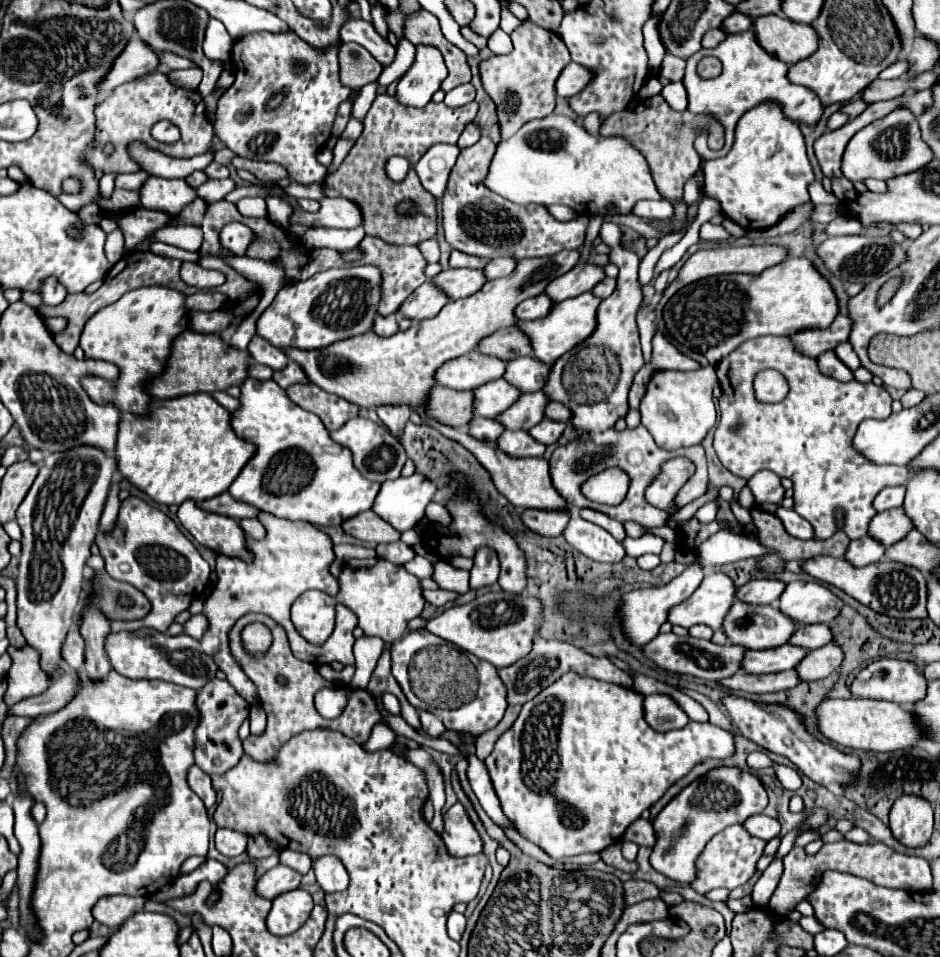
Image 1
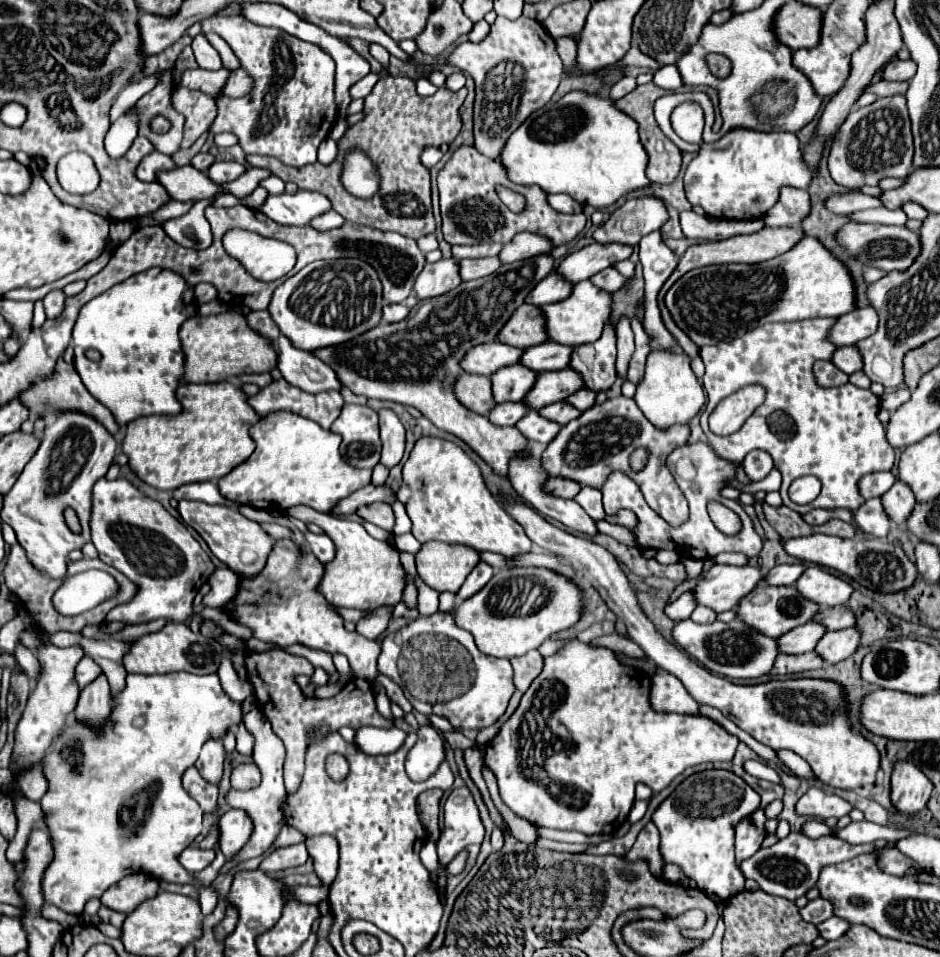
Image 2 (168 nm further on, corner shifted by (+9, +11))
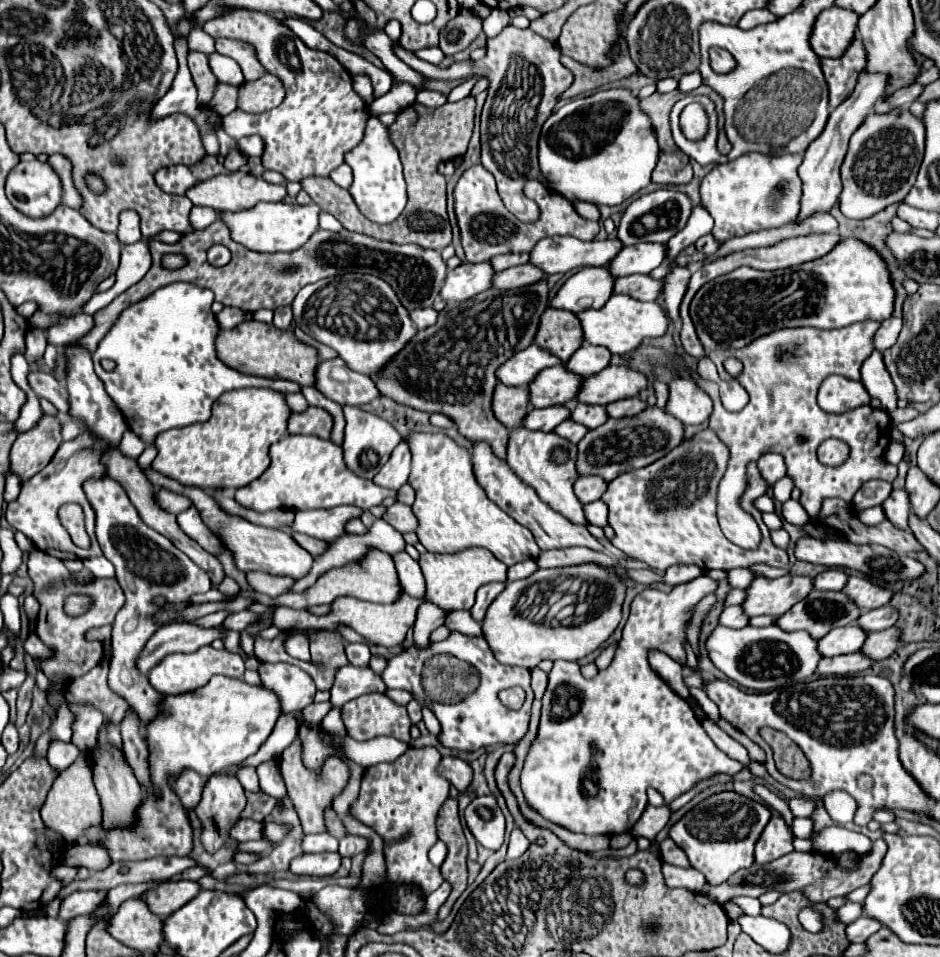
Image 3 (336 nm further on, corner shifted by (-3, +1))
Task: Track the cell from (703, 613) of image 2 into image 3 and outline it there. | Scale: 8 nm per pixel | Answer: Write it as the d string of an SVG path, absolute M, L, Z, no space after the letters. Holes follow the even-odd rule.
M726 606L720 616L720 624L728 628L744 628L748 626L748 620L750 618L744 614L742 606Z

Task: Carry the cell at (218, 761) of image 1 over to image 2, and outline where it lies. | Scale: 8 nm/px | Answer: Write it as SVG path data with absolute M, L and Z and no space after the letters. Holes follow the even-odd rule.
M208 740L202 746L200 758L196 760L196 768L208 782L218 784L218 780L222 776L224 758L226 758L226 748L224 748L222 740Z

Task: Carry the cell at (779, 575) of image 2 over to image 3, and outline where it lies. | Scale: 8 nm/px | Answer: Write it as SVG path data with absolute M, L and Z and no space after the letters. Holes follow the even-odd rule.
M828 568L814 578L814 588L816 590L844 590L846 582L848 582L848 574L844 570Z

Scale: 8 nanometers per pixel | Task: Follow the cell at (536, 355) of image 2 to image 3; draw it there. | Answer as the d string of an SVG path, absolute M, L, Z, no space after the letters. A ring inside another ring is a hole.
M584 344L566 364L568 370L580 374L580 376L592 376L610 366L612 352L606 350L606 346L592 346Z

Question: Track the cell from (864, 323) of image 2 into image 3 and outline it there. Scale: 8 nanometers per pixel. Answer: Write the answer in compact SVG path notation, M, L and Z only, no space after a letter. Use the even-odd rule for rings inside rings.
M892 316L892 318L884 320L884 322L882 322L882 326L880 326L880 330L878 330L878 332L876 332L876 336L874 336L876 350L884 352L886 348L894 346L894 344L896 344L896 340L898 340L900 330L902 330L902 318L894 318L894 316Z

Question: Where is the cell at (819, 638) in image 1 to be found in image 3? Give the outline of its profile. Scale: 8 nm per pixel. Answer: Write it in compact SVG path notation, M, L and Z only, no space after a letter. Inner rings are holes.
M888 604L888 606L876 608L876 610L864 612L864 614L858 618L858 624L860 624L866 632L876 632L876 630L884 630L884 628L894 626L894 624L898 622L898 618L900 618L898 610Z

